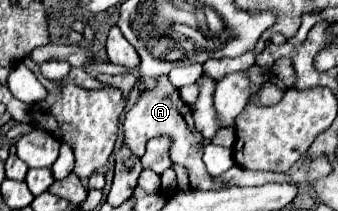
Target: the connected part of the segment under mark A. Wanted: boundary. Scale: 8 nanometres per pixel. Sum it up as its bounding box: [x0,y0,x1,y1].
[125,76,223,190]

